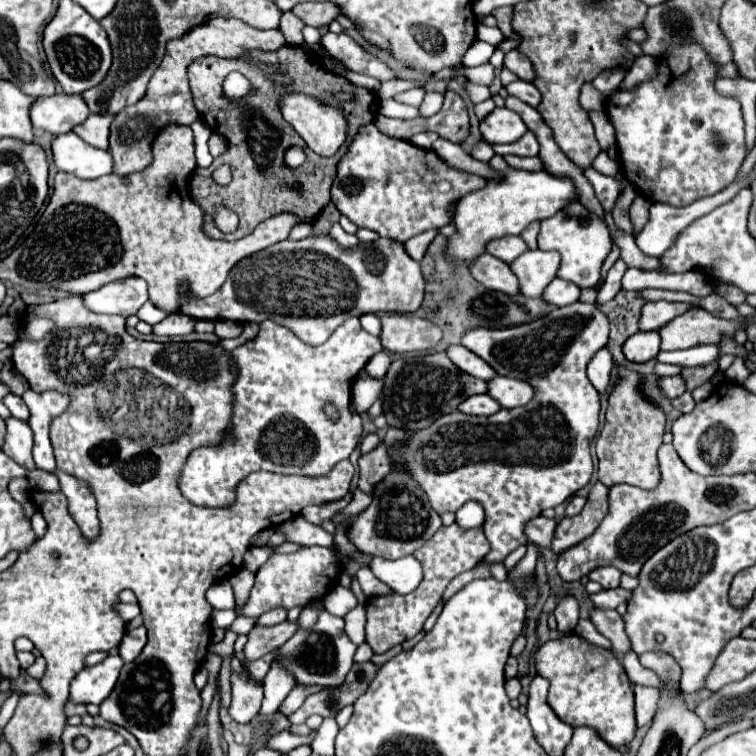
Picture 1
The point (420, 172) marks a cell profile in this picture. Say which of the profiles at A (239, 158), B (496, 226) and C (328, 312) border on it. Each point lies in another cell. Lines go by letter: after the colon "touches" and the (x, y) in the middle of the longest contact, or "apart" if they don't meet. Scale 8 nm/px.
A: touches (336, 170)
B: touches (462, 197)
C: touches (391, 239)

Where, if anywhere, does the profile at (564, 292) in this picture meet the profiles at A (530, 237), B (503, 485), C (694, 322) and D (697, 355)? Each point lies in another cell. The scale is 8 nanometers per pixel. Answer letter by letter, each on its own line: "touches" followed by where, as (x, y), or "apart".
A: apart
B: touches (564, 305)
C: apart
D: apart

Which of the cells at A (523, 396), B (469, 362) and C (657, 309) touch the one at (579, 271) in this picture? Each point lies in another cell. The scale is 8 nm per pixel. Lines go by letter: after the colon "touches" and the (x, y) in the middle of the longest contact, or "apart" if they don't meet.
A: apart
B: apart
C: apart

